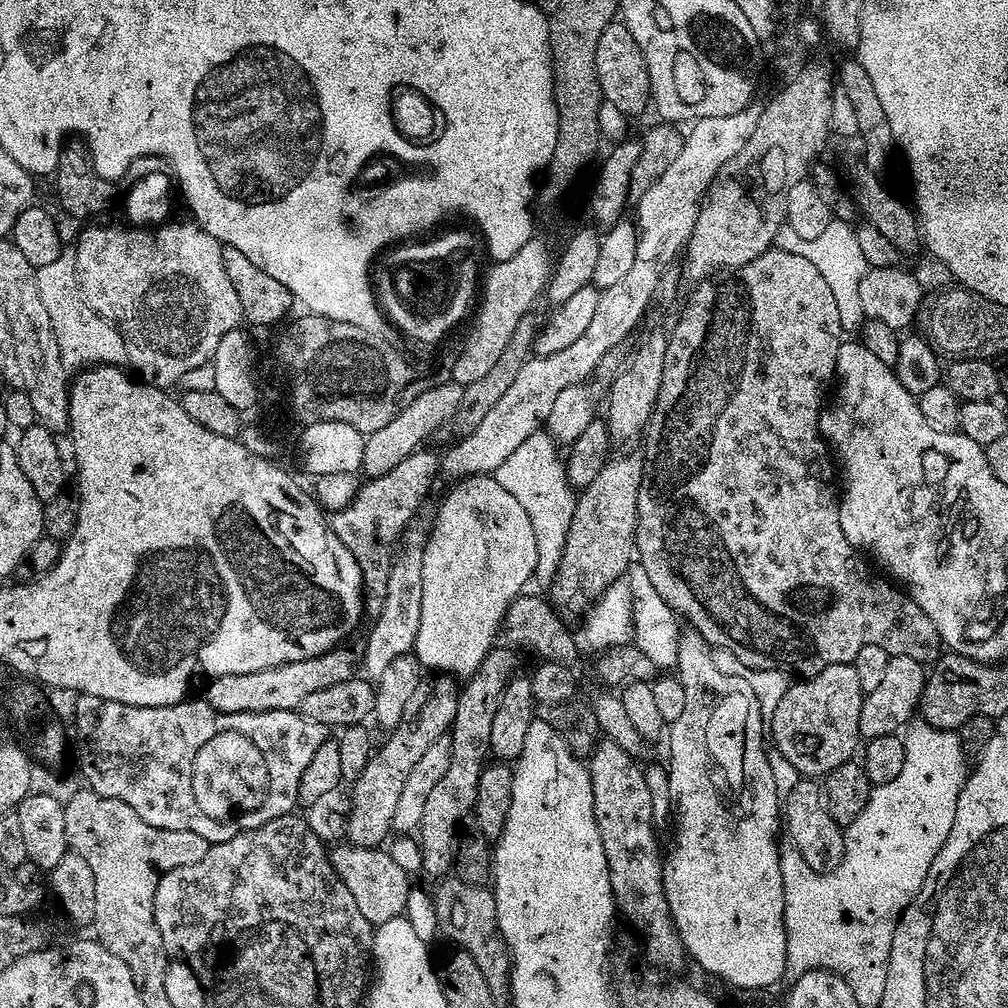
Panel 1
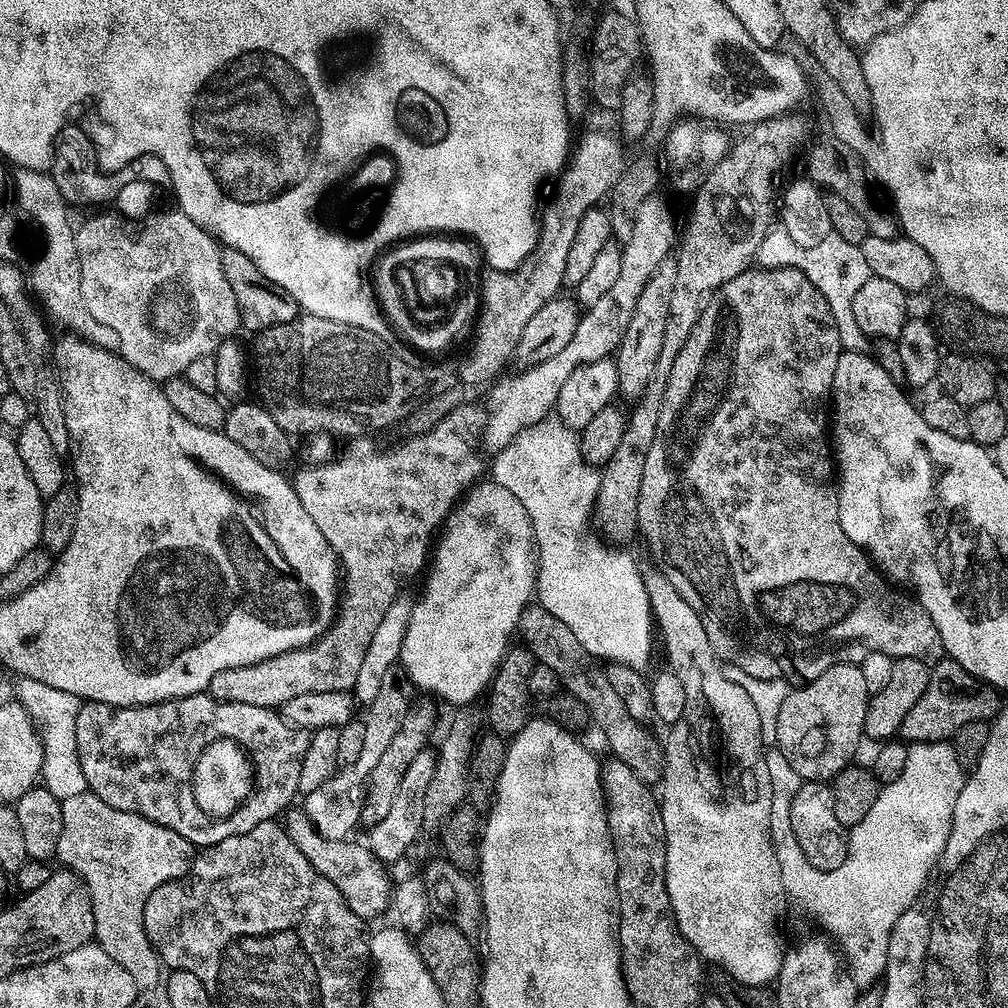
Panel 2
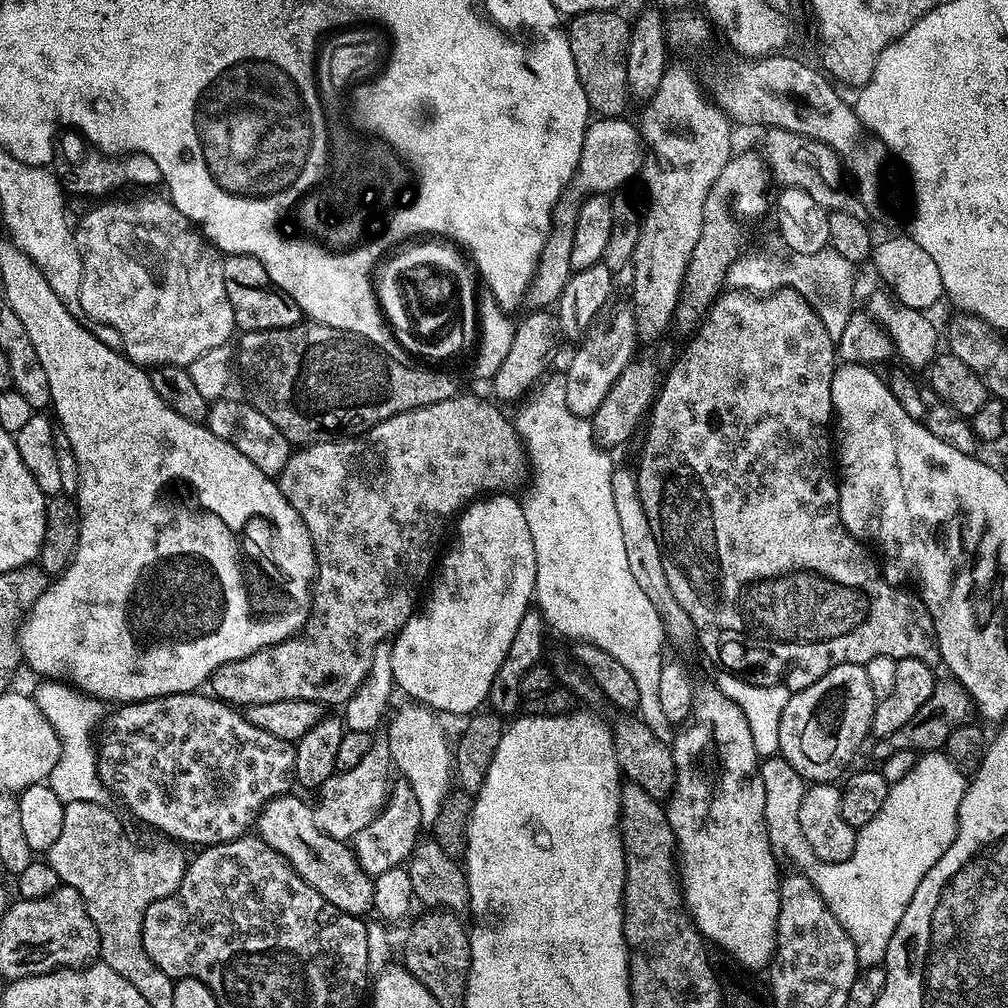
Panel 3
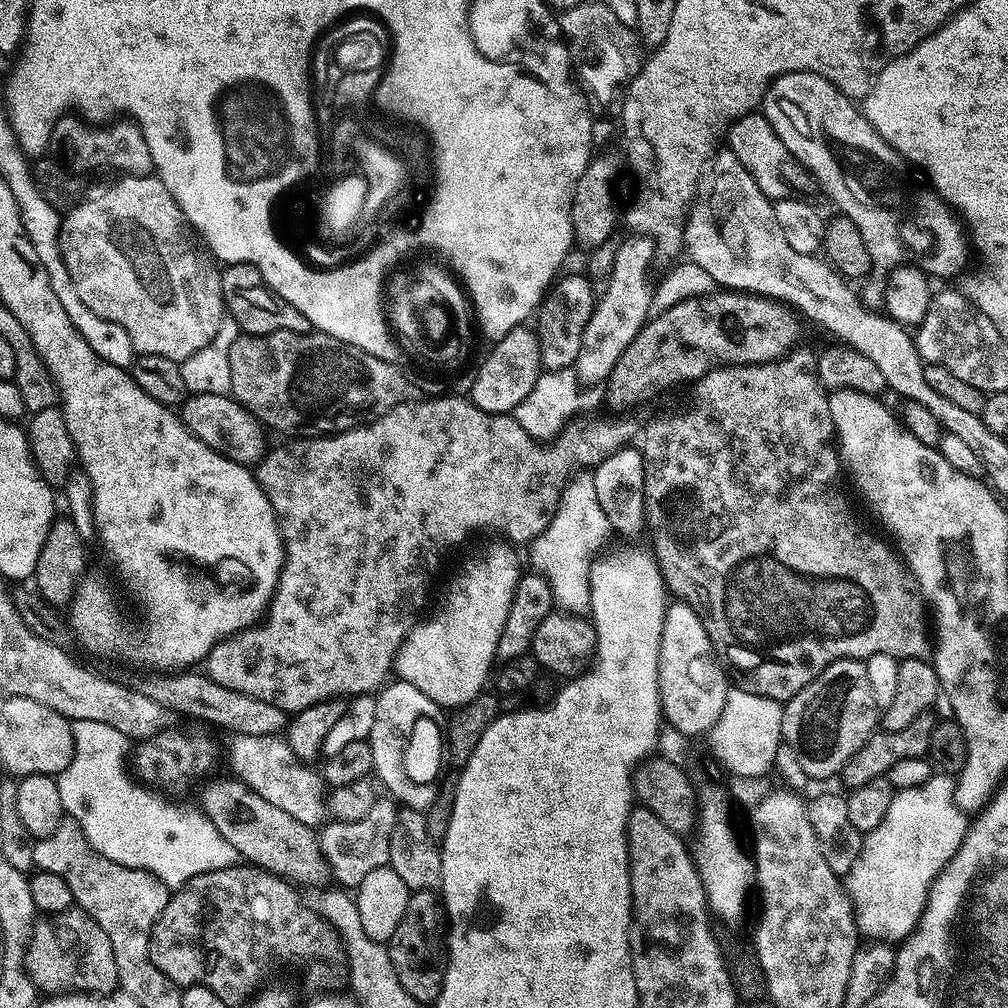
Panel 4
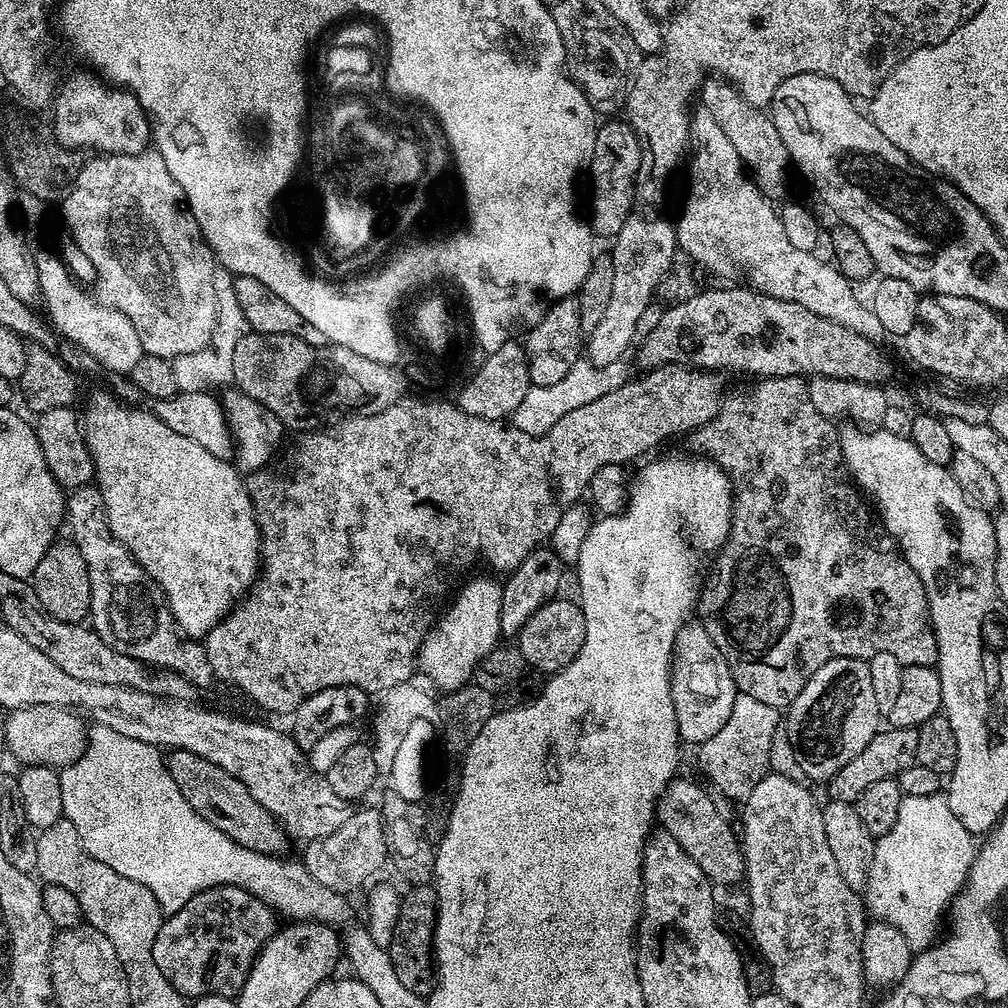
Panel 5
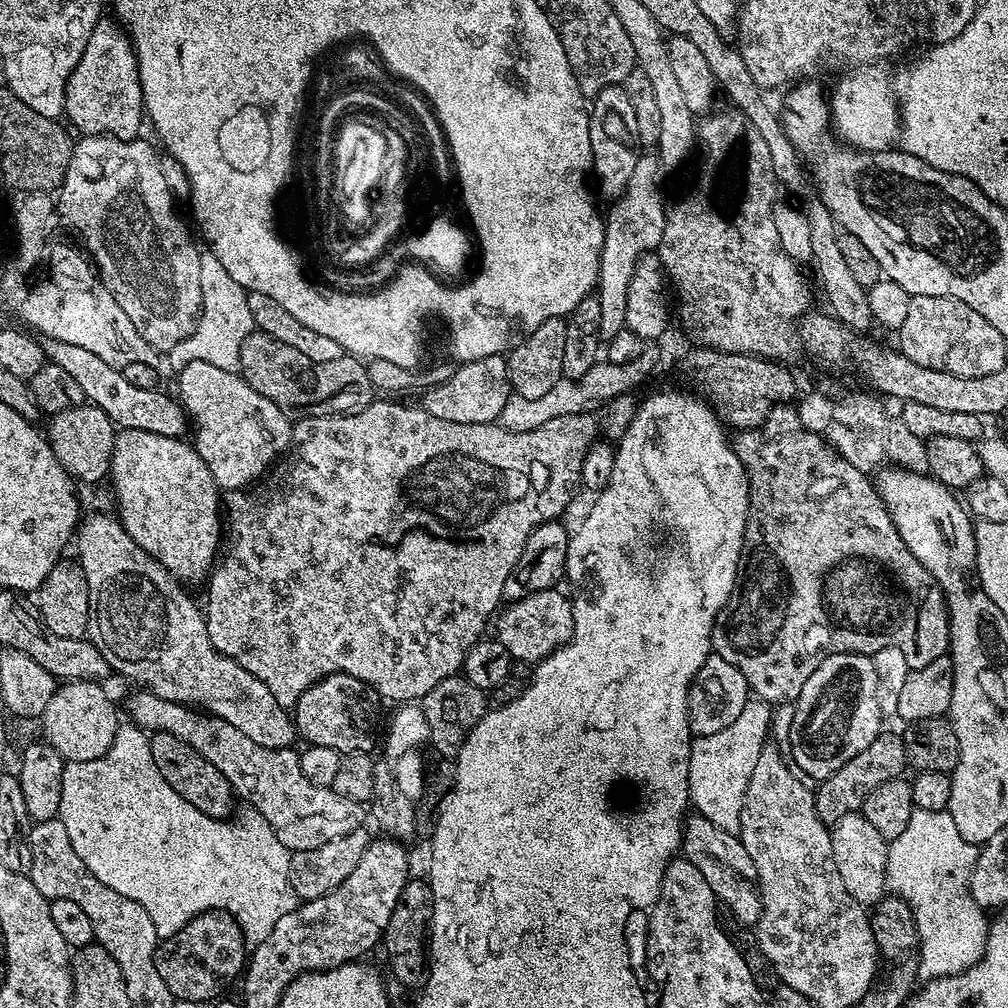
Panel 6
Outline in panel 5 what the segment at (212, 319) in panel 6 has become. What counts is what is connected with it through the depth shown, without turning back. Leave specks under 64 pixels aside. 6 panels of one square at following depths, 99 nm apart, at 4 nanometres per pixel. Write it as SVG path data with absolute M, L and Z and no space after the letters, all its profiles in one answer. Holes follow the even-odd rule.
M223 266L217 267L214 274L214 290L216 291L216 325L212 340L202 350L194 354L182 354L172 360L174 379L178 381L181 392L207 392L231 385L234 374L234 350L238 346L238 341L250 331L246 314L242 314L242 306L238 306L238 298L234 298L233 273Z

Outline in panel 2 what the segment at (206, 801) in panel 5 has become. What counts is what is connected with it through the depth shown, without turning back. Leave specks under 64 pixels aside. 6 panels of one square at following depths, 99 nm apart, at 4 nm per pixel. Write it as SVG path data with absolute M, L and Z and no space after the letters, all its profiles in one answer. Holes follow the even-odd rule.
M296 806L288 808L282 825L294 846L298 846L298 850L306 856L306 862L310 862L310 866L314 866L314 870L318 870L322 878L328 878L338 888L338 894L346 898L346 906L350 906L354 914L358 914L366 922L372 922L375 916L389 911L394 891L394 884L389 879L389 869L367 846L363 843L355 844L352 838L324 838L311 824L307 814Z

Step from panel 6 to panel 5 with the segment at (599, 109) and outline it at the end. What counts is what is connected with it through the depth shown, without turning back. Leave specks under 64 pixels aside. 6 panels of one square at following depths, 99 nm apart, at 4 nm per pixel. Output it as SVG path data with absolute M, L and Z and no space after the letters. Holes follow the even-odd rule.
M623 119L608 120L599 125L596 129L596 137L594 138L594 154L590 165L590 173L592 172L592 220L590 219L590 227L597 237L608 236L615 237L618 231L633 215L634 208L634 189L636 186L636 175L640 169L640 143L634 134L632 127Z

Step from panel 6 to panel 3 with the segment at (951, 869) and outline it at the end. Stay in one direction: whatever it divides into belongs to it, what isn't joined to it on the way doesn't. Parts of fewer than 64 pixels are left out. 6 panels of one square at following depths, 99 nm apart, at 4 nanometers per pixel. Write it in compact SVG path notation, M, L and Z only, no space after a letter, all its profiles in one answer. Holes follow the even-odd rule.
M943 751L923 753L914 770L889 787L882 810L878 810L878 814L857 831L854 854L850 854L844 864L818 866L796 821L802 777L779 754L761 759L758 771L764 783L764 821L768 841L777 853L800 864L799 871L816 887L834 918L838 918L842 930L846 930L854 942L857 965L879 965L918 882L954 842L958 806L962 806L968 788L965 773L960 772Z

